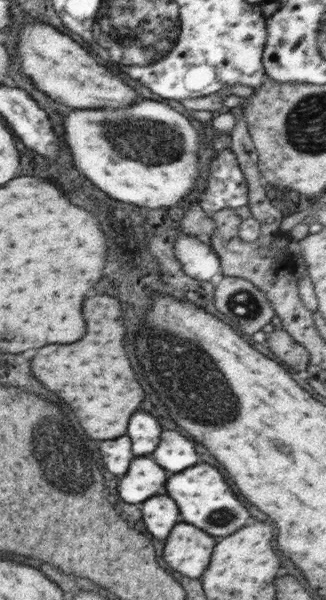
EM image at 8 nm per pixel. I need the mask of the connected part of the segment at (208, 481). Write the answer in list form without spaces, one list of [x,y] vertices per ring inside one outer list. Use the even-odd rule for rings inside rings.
[[[200,464],[196,470],[186,470],[184,474],[174,474],[172,476],[172,486],[168,486],[168,494],[180,502],[180,510],[184,510],[184,522],[192,522],[194,526],[204,526],[208,534],[218,534],[218,536],[230,536],[238,528],[246,524],[250,518],[248,510],[242,506],[242,502],[234,496],[234,490],[226,482],[226,476],[210,466],[210,464]]]

